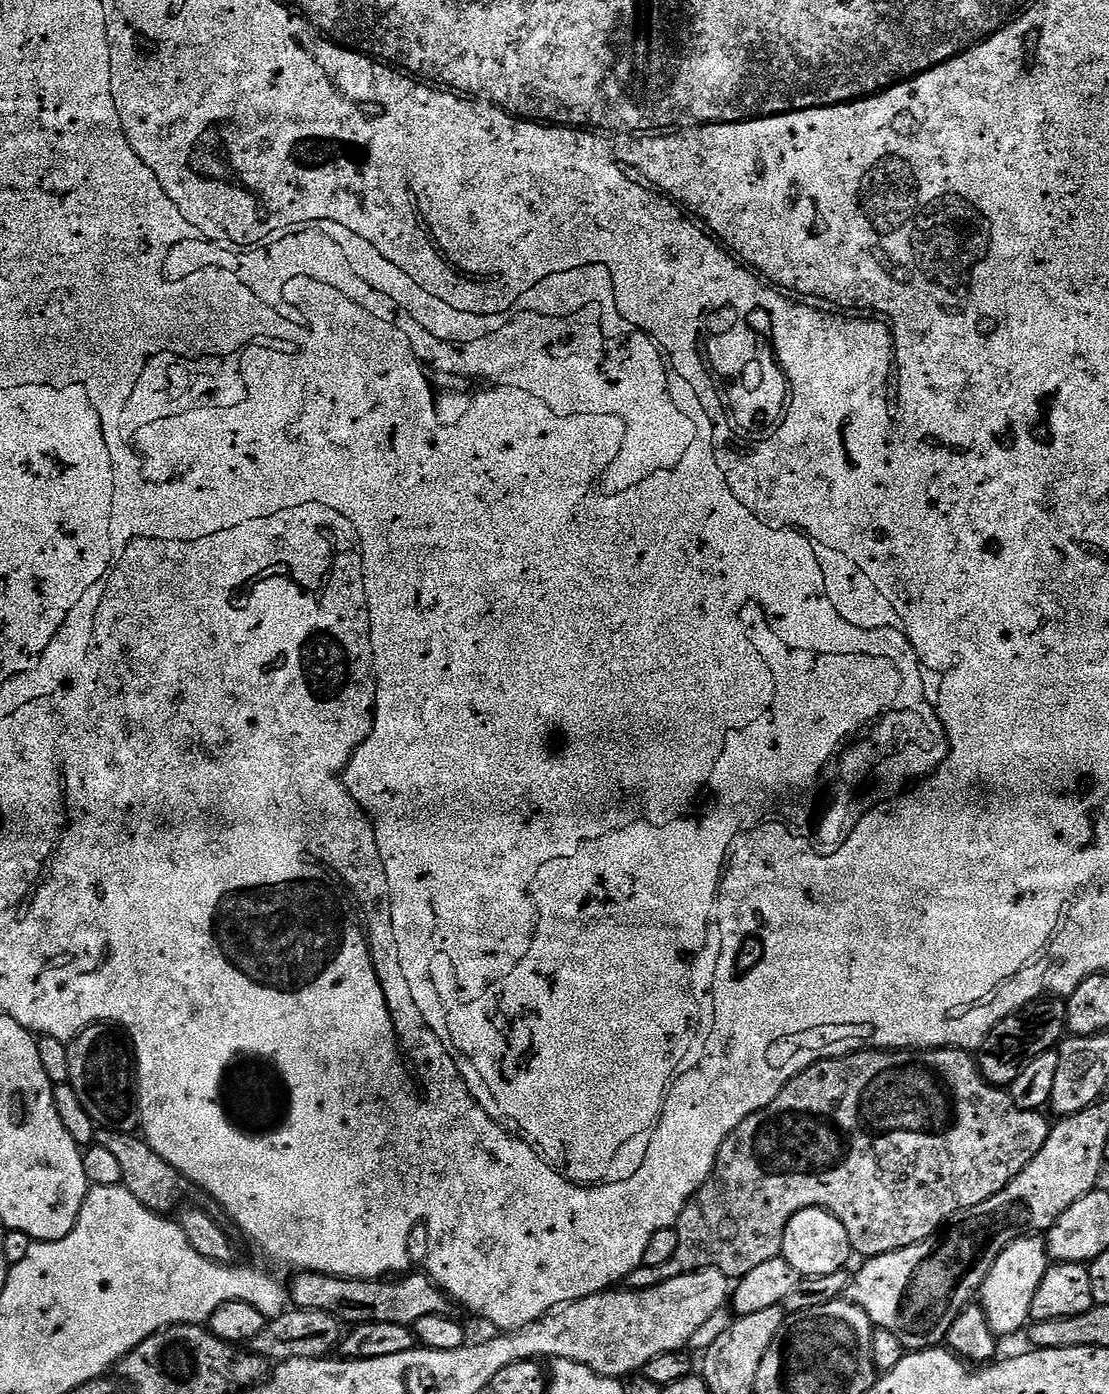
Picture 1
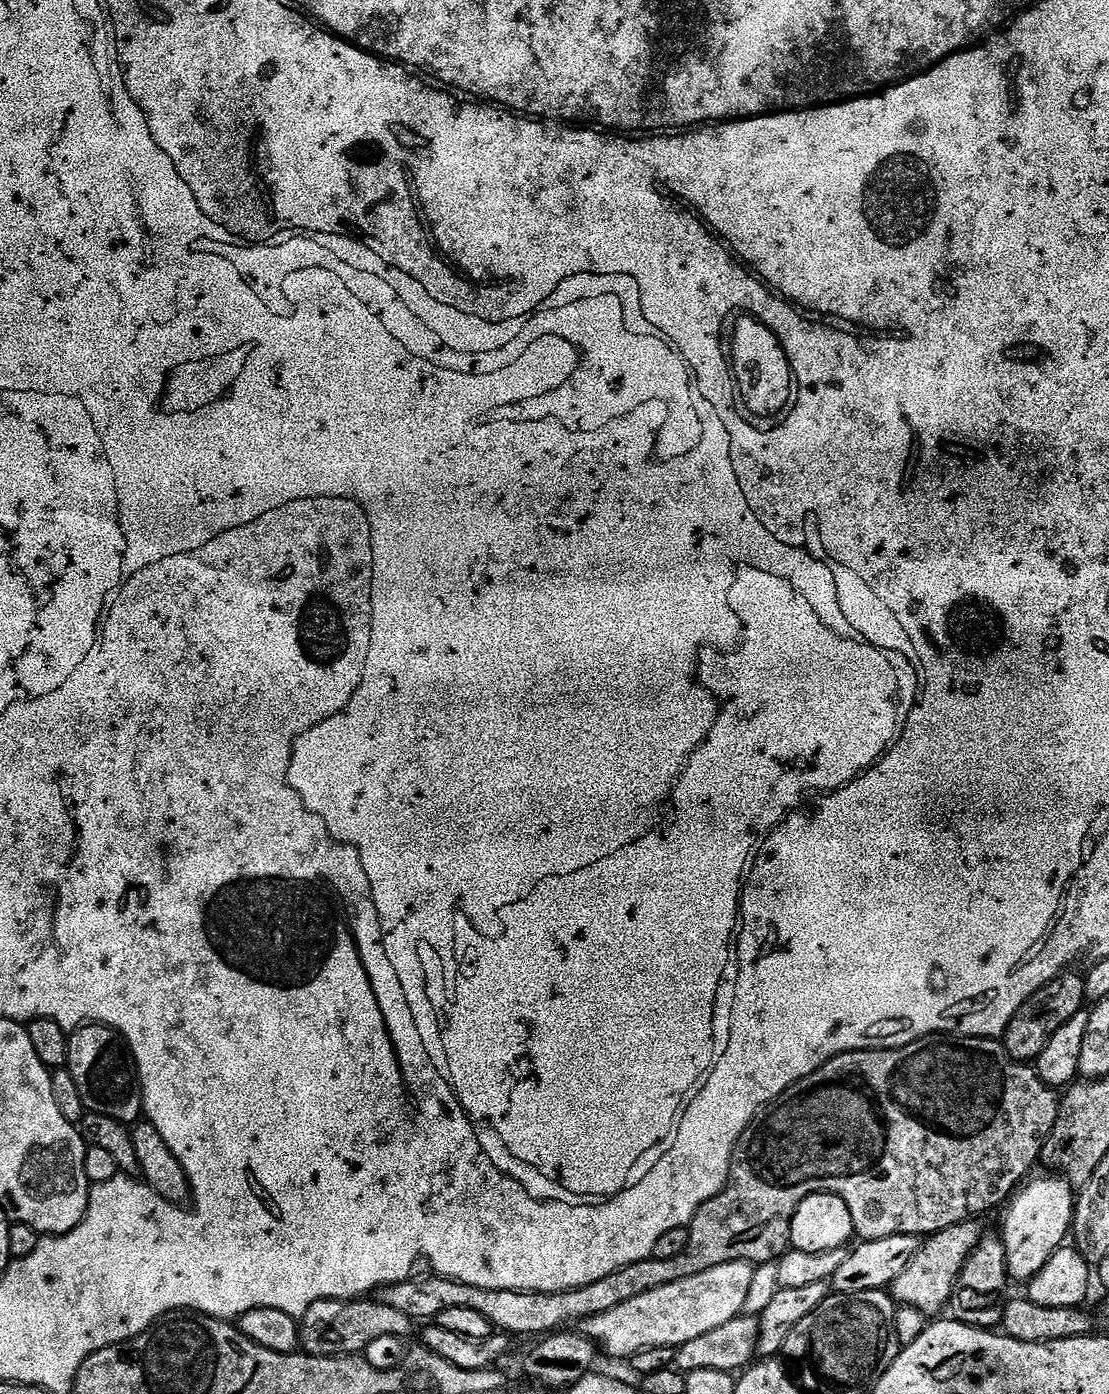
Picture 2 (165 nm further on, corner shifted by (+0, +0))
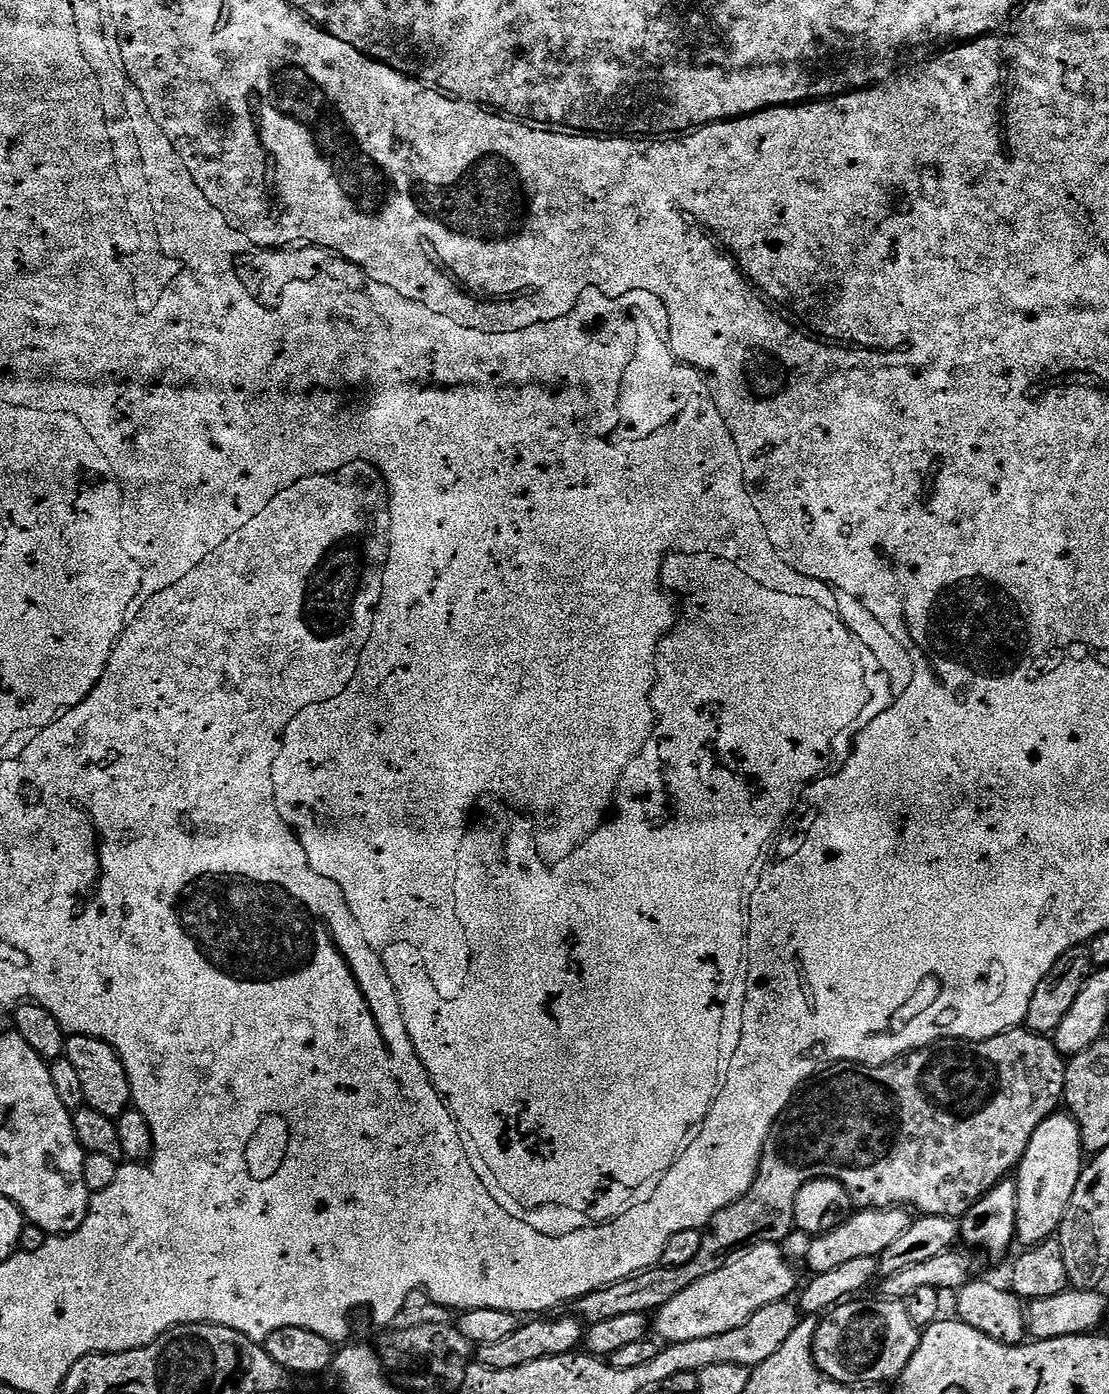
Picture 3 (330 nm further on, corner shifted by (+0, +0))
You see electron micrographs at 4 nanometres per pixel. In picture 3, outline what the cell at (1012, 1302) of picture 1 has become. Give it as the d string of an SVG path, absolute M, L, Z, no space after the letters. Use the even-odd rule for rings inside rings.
M1054 1114L1046 1118L1046 1122L1038 1126L1038 1130L1034 1130L1034 1138L1030 1138L1030 1146L1026 1146L1026 1154L1020 1159L1020 1167L1014 1176L1018 1198L1016 1240L1022 1242L1021 1245L1041 1244L1059 1233L1060 1224L1070 1206L1070 1198L1074 1198L1074 1186L1078 1186L1078 1178L1086 1163L1085 1156L1084 1145L1080 1143L1080 1131L1071 1116Z

